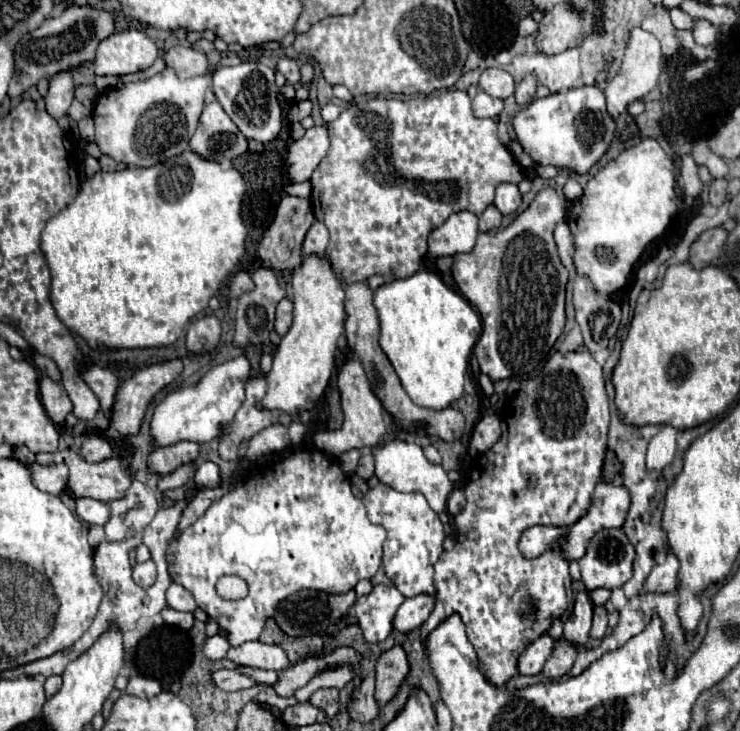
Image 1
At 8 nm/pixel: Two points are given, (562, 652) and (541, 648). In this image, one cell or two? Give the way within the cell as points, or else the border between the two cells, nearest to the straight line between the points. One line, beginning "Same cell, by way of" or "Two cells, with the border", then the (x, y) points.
Two cells, with the border (542, 673), (542, 669), (544, 668), (545, 662), (547, 662), (548, 657), (552, 654), (552, 649), (555, 645), (556, 640)

